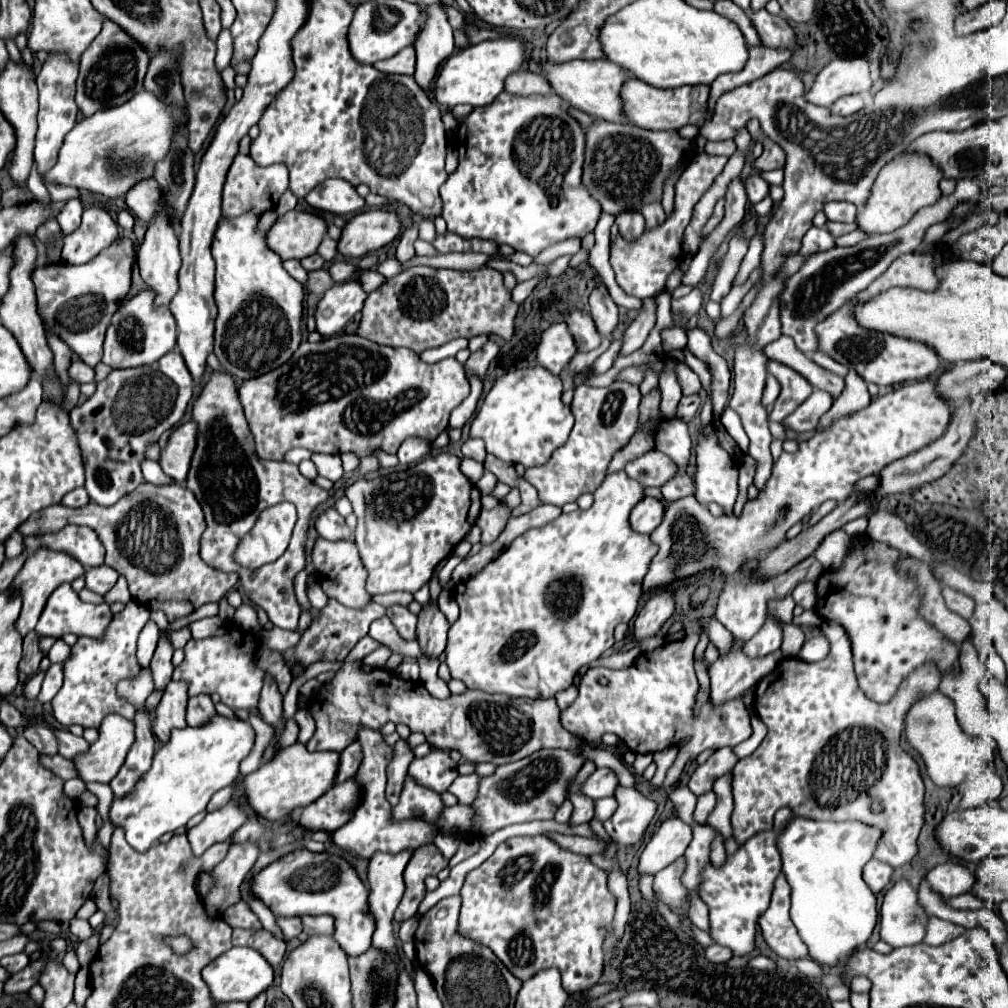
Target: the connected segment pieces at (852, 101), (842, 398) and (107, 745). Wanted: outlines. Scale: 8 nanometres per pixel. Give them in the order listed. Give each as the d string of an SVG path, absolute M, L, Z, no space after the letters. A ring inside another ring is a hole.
M854 94L854 96L842 96L838 102L834 102L830 106L830 112L838 114L838 116L850 116L850 114L858 112L860 108L864 108L864 100L862 100L862 96Z
M850 370L846 374L846 386L844 386L842 394L836 398L832 408L820 418L818 432L830 428L830 422L834 418L856 414L858 410L864 410L866 406L870 406L870 402L872 402L872 398L870 398L870 392L868 392L868 386L866 386L864 378L854 374L854 370Z
M120 714L106 716L98 740L86 754L74 758L80 778L86 782L110 782L124 764L134 740L136 730L132 720L126 720Z

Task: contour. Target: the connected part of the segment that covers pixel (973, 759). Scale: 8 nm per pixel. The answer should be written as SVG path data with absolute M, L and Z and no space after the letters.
M940 692L920 698L910 708L906 716L906 738L922 754L932 782L938 786L960 784L972 770L982 768L994 756L994 740L968 736L954 716L952 700Z

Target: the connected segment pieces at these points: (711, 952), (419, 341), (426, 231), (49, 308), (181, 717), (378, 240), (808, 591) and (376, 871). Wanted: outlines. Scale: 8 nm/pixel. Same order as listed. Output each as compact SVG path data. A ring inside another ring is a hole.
M716 944L716 946L706 948L706 960L710 960L710 962L726 962L730 958L732 958L732 952L726 950L724 946Z
M416 266L402 270L368 294L358 334L382 346L404 346L420 354L426 348L438 348L454 338L470 340L480 334L496 334L507 342L514 332L516 314L518 304L512 302L512 292L504 286L498 270L478 268L460 272Z
M422 220L420 222L420 240L432 244L436 238L436 232L434 232L434 222L432 220Z
M118 238L114 246L102 250L102 254L86 262L86 266L46 264L34 270L38 312L42 320L88 366L94 366L102 360L102 344L106 330L110 326L110 318L118 310L120 300L126 298L132 288L134 266L136 266L134 244L128 238Z
M170 682L164 690L164 696L156 708L156 722L154 722L154 734L164 744L170 738L170 732L174 728L186 726L186 682Z
M374 208L356 214L342 230L338 252L350 258L366 256L400 236L400 216L388 208Z
M800 582L794 592L792 592L792 598L796 604L804 606L804 610L812 610L814 604L816 604L816 584L814 582Z
M402 850L402 854L374 854L370 858L370 866L368 866L368 884L370 884L370 912L376 918L376 932L372 936L372 946L386 950L386 952L394 952L396 954L396 938L392 932L392 916L394 910L404 894L404 868L406 862L410 862L412 858L412 850Z

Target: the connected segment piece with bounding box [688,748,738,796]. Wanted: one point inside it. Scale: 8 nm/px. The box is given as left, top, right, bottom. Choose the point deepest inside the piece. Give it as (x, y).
(722, 760)

